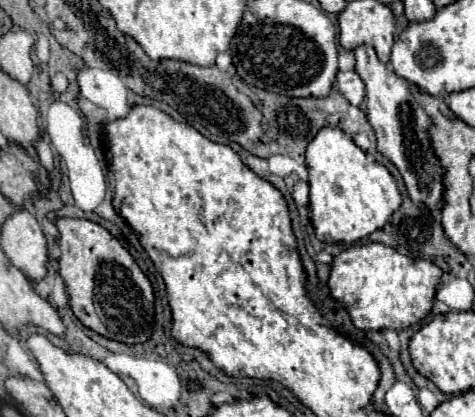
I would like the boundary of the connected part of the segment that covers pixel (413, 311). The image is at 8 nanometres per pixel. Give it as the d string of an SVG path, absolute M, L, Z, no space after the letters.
M360 244L344 250L332 262L330 294L344 306L356 310L350 314L356 328L362 330L406 330L432 312L436 288L442 270L430 260L414 260L396 252L388 244Z

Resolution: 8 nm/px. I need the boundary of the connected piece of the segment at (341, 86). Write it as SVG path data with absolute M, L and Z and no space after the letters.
M354 70L338 72L336 76L336 90L352 104L358 106L364 100L364 82Z

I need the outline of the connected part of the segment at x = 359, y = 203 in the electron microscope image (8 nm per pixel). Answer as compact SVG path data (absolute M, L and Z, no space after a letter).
M322 128L306 148L310 210L316 238L328 244L356 244L386 226L402 196L386 166L372 162L340 128Z

